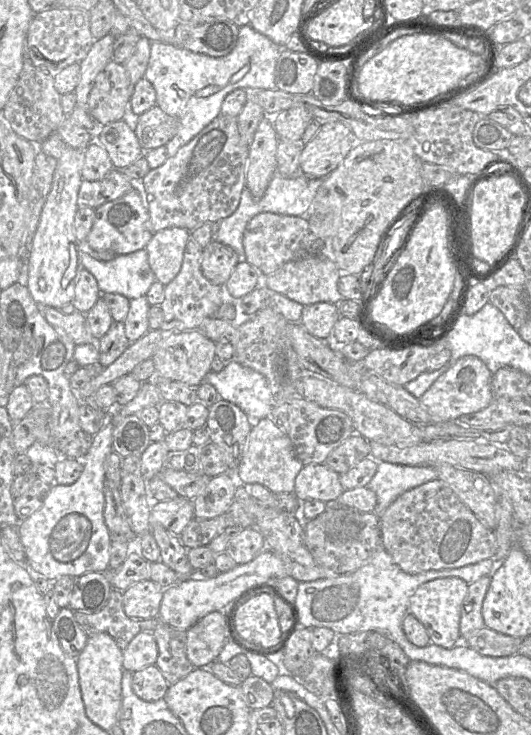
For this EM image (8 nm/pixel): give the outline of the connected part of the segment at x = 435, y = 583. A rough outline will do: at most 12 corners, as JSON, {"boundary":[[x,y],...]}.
{"boundary":[[444,577],[420,585],[408,612],[430,643],[466,645],[460,634],[468,583]]}

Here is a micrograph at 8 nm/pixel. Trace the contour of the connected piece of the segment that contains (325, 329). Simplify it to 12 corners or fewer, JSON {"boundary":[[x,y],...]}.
{"boundary":[[336,304],[304,306],[299,323],[327,340],[339,318]]}

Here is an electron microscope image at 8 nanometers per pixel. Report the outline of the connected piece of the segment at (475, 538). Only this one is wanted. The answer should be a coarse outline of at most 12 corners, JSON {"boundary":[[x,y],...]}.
{"boundary":[[436,478],[380,517],[405,572],[493,558],[495,531]]}

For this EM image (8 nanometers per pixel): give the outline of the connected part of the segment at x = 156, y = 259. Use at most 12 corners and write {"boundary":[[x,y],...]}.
{"boundary":[[191,232],[153,234],[146,246],[156,280],[168,285],[180,272]]}

